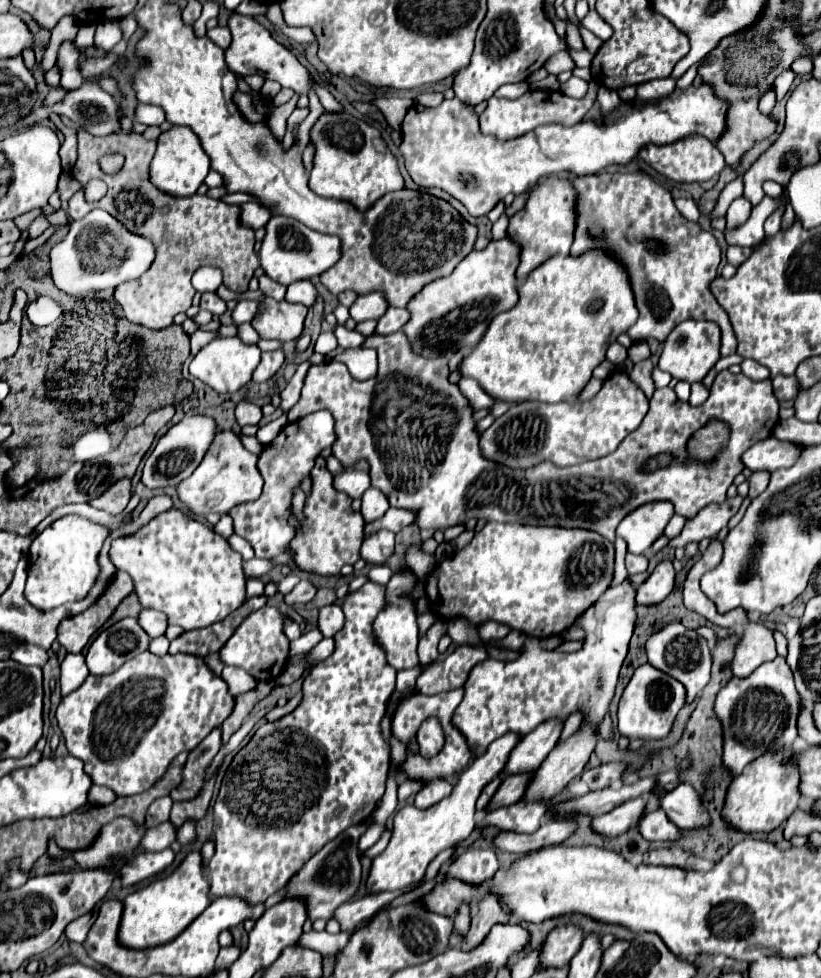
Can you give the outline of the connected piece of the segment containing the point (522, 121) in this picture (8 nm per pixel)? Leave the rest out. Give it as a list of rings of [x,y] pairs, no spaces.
[[[591,82],[589,94],[583,100],[575,100],[569,98],[561,92],[549,92],[549,90],[529,90],[527,94],[523,94],[517,100],[507,100],[507,98],[491,98],[485,112],[479,118],[481,124],[481,132],[487,136],[495,136],[497,140],[513,140],[517,136],[523,136],[527,132],[531,132],[533,128],[541,126],[541,124],[561,124],[561,126],[573,126],[577,122],[583,120],[583,116],[587,114],[587,110],[593,106],[595,102],[595,94],[597,94],[597,84]]]

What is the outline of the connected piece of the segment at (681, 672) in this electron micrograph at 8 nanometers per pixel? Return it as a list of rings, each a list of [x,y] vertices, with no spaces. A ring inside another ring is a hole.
[[[667,624],[665,628],[649,636],[645,648],[647,648],[649,664],[677,678],[681,684],[685,684],[687,702],[693,702],[695,696],[707,686],[711,678],[711,650],[707,646],[707,640],[701,638],[697,632],[687,630],[683,624]]]

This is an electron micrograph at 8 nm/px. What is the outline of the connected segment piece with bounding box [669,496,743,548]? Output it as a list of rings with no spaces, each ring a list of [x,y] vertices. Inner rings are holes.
[[[735,496],[735,498],[727,498],[721,504],[705,506],[705,510],[701,510],[695,518],[687,520],[683,532],[677,538],[669,540],[669,546],[679,548],[689,542],[701,542],[703,538],[715,538],[719,530],[727,526],[729,518],[737,514],[741,502],[743,502],[743,496]]]

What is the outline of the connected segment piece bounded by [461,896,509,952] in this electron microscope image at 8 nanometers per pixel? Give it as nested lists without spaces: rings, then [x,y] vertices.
[[[487,896],[481,904],[477,914],[471,918],[471,926],[469,932],[465,934],[465,940],[461,942],[463,952],[469,952],[473,948],[477,948],[485,936],[489,934],[489,930],[499,924],[499,922],[507,922],[509,914],[501,912],[501,904],[497,904],[497,900],[493,900],[493,896]]]

